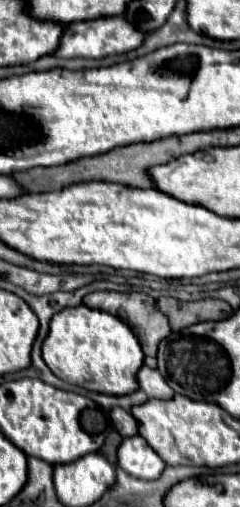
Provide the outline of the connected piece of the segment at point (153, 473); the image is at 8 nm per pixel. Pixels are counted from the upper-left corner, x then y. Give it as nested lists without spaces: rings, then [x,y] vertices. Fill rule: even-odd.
[[[141,435],[123,439],[117,459],[123,471],[139,479],[157,479],[165,469],[165,461],[159,459],[159,455],[149,447],[149,443]]]

